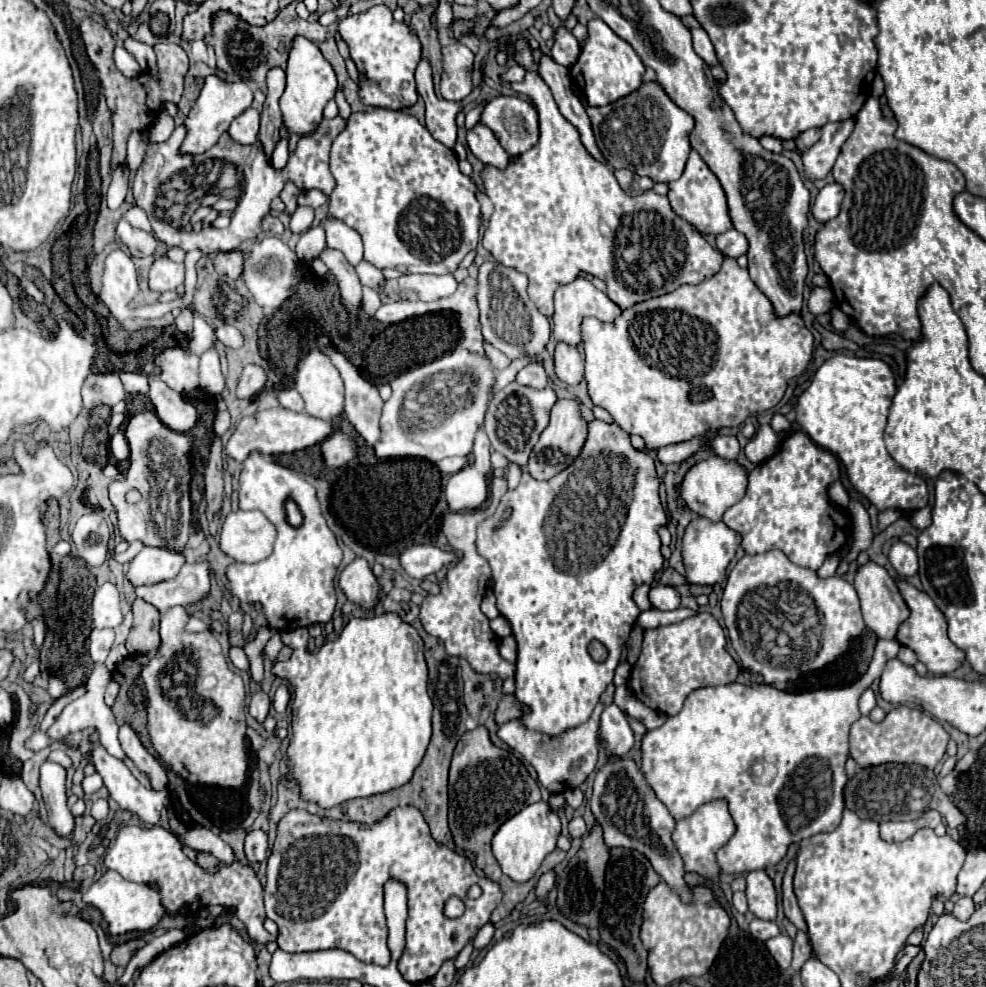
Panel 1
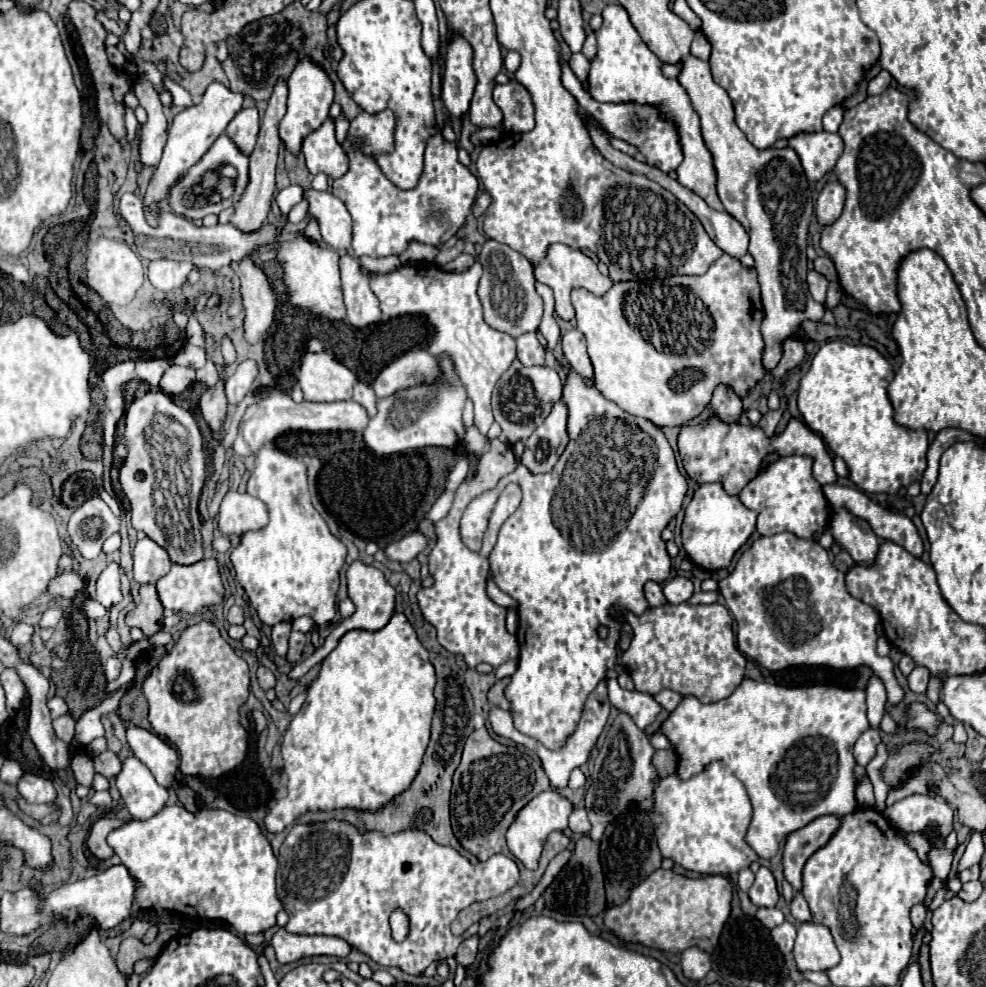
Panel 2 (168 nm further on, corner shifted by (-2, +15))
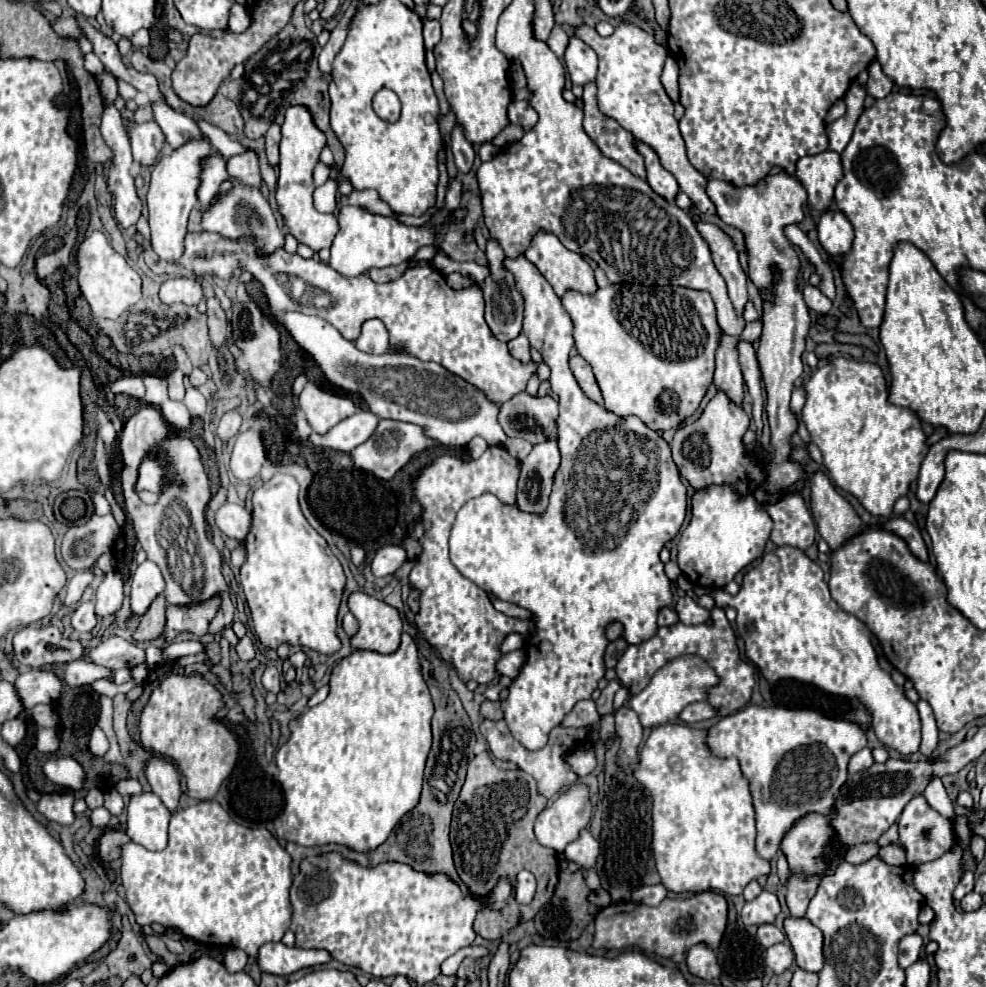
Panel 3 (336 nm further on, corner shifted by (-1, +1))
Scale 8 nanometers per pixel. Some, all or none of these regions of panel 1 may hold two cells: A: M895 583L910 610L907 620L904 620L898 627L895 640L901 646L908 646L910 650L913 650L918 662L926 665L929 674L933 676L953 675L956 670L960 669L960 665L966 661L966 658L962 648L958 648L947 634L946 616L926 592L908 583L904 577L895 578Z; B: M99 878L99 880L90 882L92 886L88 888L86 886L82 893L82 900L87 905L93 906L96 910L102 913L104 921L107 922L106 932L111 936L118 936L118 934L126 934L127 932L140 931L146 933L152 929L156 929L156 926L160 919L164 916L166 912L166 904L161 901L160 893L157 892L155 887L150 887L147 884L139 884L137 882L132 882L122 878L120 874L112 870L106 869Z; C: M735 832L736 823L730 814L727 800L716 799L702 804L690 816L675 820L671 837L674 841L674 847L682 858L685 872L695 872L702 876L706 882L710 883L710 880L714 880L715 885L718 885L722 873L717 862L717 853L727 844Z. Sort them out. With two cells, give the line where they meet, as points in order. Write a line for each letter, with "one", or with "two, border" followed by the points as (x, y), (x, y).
A: one
B: one
C: one

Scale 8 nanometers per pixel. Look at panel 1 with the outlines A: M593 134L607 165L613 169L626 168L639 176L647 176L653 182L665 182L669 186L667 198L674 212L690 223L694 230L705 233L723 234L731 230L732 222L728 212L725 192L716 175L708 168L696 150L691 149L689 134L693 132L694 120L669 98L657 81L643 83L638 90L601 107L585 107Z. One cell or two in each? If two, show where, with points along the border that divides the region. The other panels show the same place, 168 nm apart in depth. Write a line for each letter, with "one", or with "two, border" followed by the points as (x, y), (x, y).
A: two, border (691, 149), (688, 153), (683, 172), (676, 179), (667, 183)

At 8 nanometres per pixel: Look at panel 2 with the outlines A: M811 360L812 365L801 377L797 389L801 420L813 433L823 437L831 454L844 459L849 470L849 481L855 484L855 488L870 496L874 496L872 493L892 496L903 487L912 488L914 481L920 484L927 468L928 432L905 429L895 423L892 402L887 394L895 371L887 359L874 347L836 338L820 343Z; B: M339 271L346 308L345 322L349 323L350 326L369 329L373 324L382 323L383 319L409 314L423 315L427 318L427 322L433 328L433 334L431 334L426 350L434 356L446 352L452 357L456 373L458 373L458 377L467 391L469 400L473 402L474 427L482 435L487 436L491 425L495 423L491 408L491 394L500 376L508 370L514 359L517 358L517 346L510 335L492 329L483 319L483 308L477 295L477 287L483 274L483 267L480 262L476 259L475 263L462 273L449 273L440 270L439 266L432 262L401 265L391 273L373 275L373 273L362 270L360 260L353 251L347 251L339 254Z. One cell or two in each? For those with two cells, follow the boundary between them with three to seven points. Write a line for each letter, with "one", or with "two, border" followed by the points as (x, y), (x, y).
A: one
B: two, border (368, 273), (369, 289), (378, 302), (382, 319)

